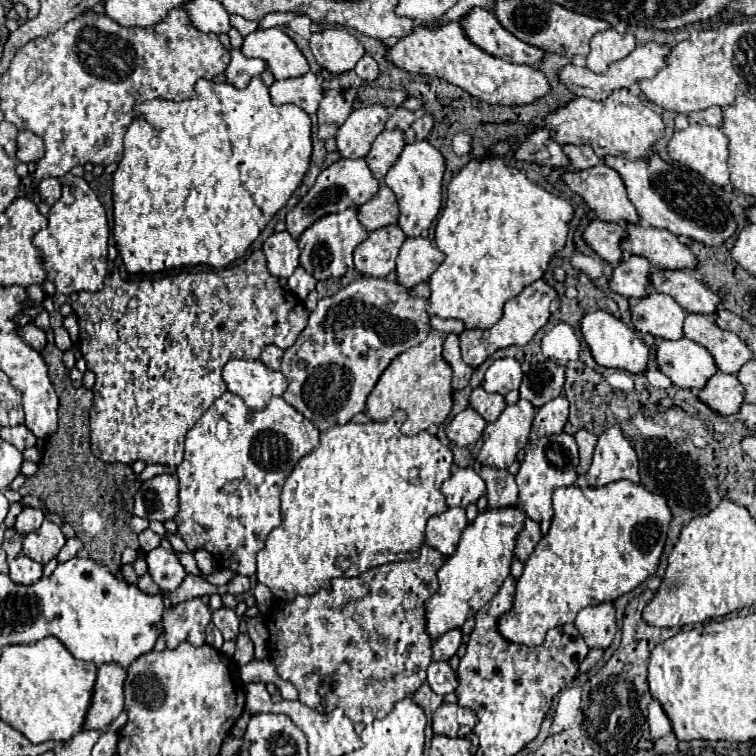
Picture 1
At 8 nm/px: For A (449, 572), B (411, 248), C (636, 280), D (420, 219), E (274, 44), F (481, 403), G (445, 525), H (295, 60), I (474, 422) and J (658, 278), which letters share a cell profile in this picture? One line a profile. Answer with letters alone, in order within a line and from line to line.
A
B
C
D
E H
F
G
I
J

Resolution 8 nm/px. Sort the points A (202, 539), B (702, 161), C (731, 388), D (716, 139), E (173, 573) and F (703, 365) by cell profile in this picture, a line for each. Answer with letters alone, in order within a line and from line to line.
A
B D
C
E
F

